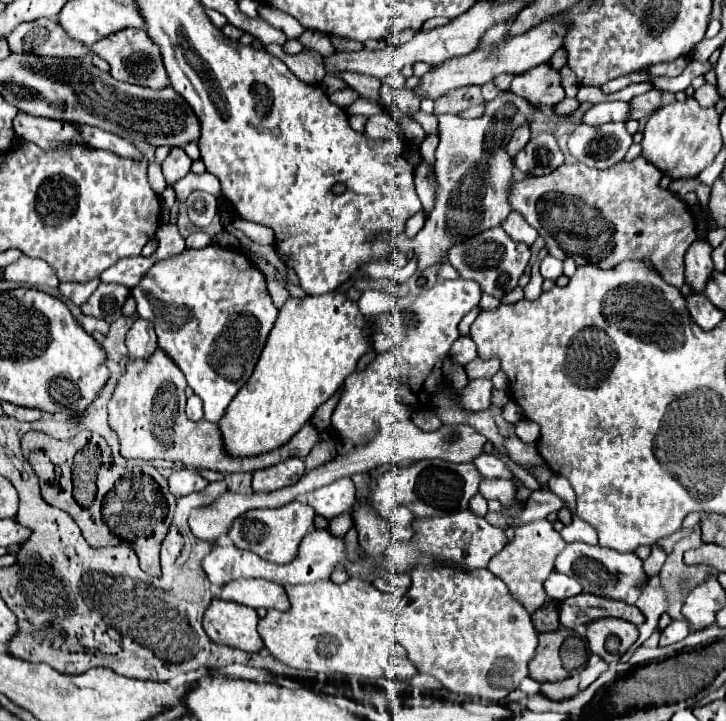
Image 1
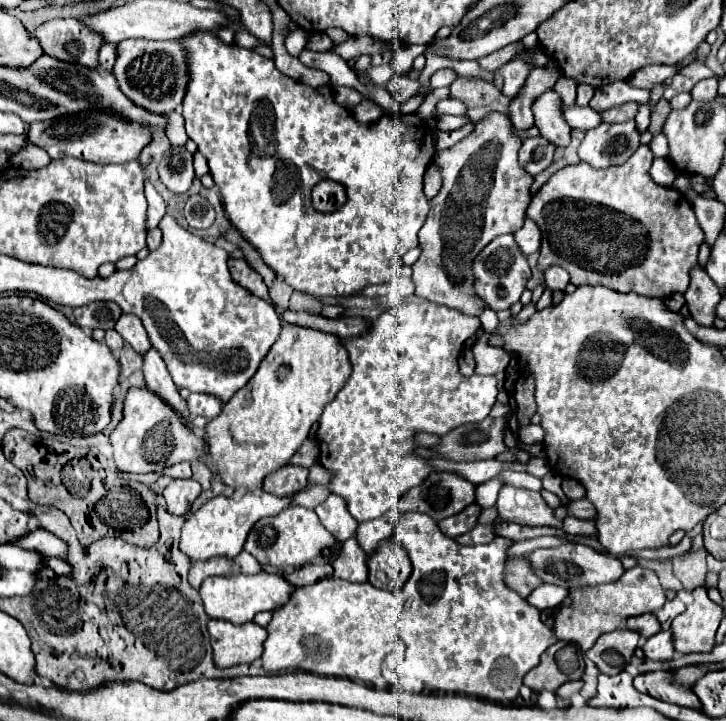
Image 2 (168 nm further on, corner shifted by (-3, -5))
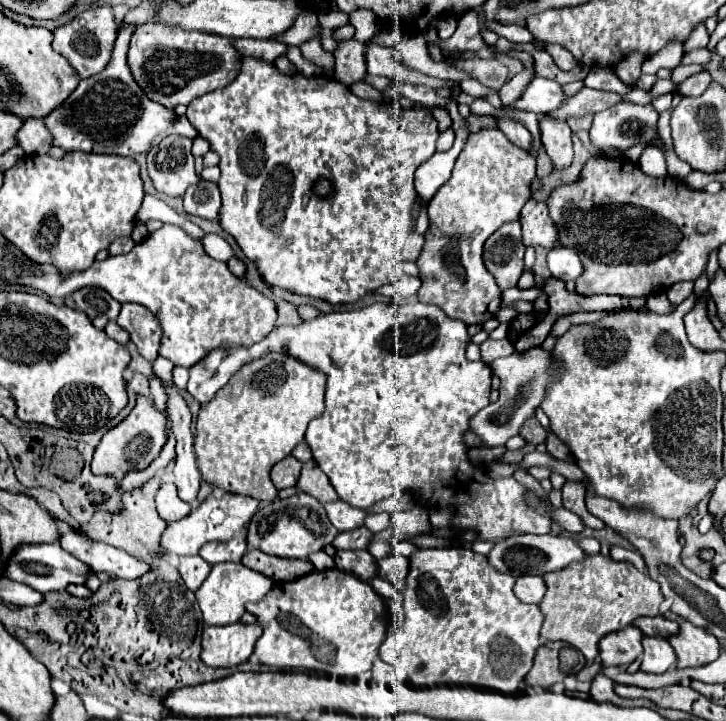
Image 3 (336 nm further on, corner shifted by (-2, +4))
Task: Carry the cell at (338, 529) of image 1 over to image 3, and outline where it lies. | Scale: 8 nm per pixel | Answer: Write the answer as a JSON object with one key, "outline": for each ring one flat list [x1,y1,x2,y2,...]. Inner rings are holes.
{"outline":[[249,548,247,554,243,554,243,566,247,564,251,570,261,572,267,578,273,578,275,582,289,582,295,580,307,572,313,570,313,566,307,560,289,560,289,558,277,558,271,554,265,554,261,550]]}

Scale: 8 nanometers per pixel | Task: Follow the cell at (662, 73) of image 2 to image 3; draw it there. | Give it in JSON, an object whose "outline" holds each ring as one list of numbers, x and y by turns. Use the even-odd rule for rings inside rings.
{"outline":[[701,24,689,34,689,38,683,46,685,46,685,52,689,52,689,50,695,50,695,48,705,48,707,42,709,42,709,32,705,30,705,24]]}

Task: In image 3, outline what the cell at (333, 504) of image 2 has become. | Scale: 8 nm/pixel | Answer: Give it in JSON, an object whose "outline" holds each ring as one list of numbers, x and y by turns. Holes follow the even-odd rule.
{"outline":[[329,502,325,504,327,508,327,514,329,514,329,520,331,524,339,530,339,532,347,532,347,530,355,530,359,526,363,526,363,520,365,520,365,512,359,508,353,508,349,506,347,502]]}

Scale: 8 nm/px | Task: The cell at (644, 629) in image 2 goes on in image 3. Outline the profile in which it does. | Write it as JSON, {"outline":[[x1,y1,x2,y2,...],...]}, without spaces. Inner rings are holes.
{"outline":[[655,616,655,618,639,618,635,620,635,624,643,630,645,636,661,636,661,638,671,638,675,634,679,634,679,622,671,622,663,616]]}

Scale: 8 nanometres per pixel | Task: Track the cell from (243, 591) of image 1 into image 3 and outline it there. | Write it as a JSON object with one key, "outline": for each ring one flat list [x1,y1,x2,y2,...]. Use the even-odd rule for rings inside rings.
{"outline":[[217,564,211,568,211,574,207,576,207,580,203,582,203,586,195,592,197,596,197,604,203,612,203,624,207,626,225,626,225,624,233,624,239,622,239,618,245,612,245,604,247,602,257,602,259,598,263,598,273,586,273,580,249,570,243,564]]}

